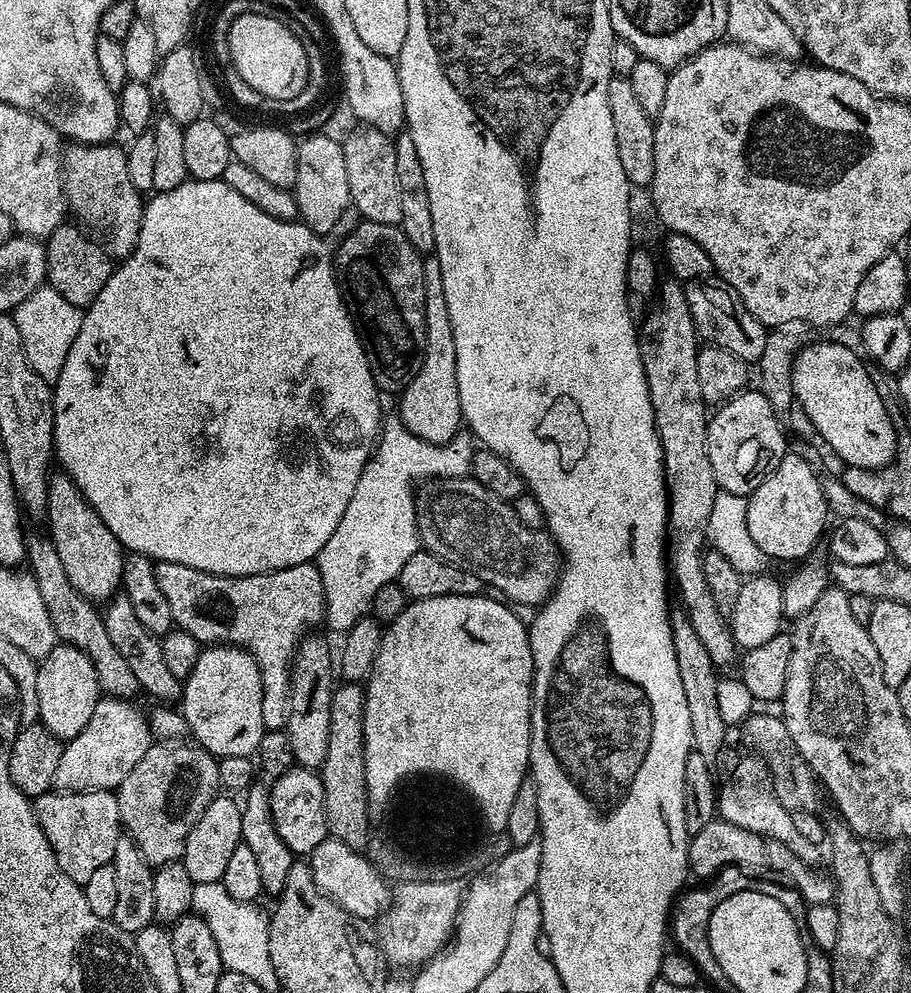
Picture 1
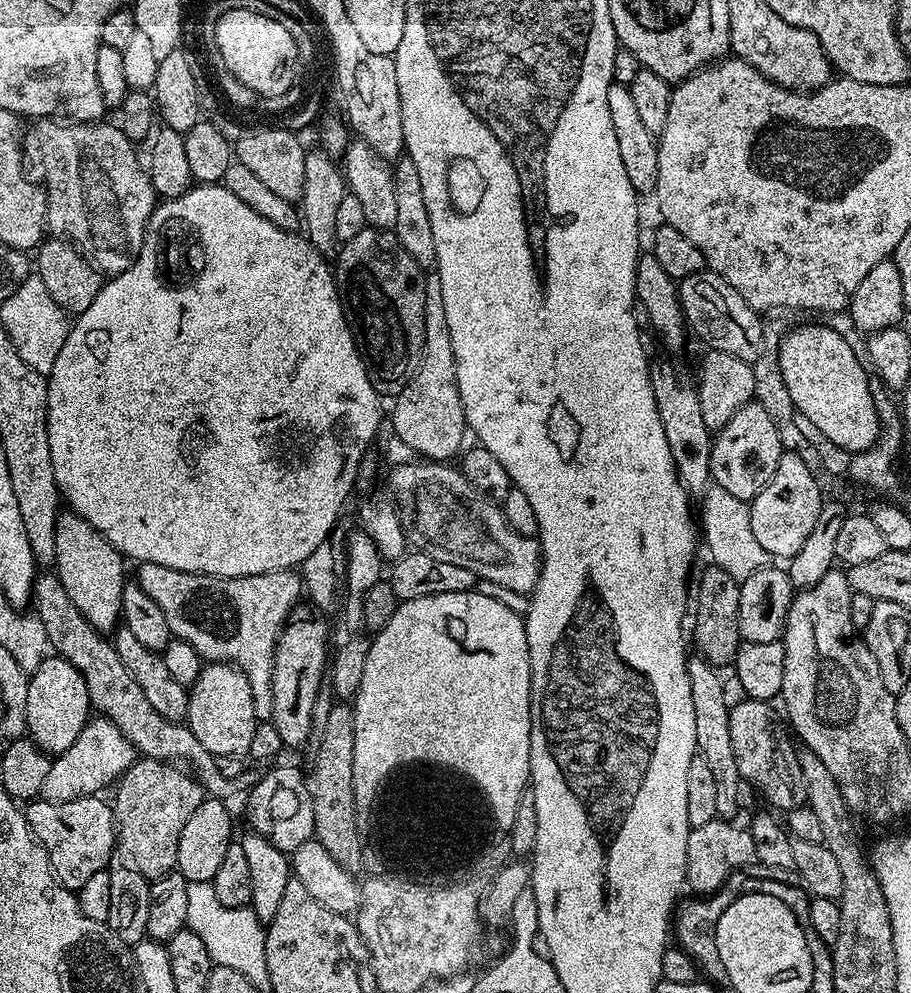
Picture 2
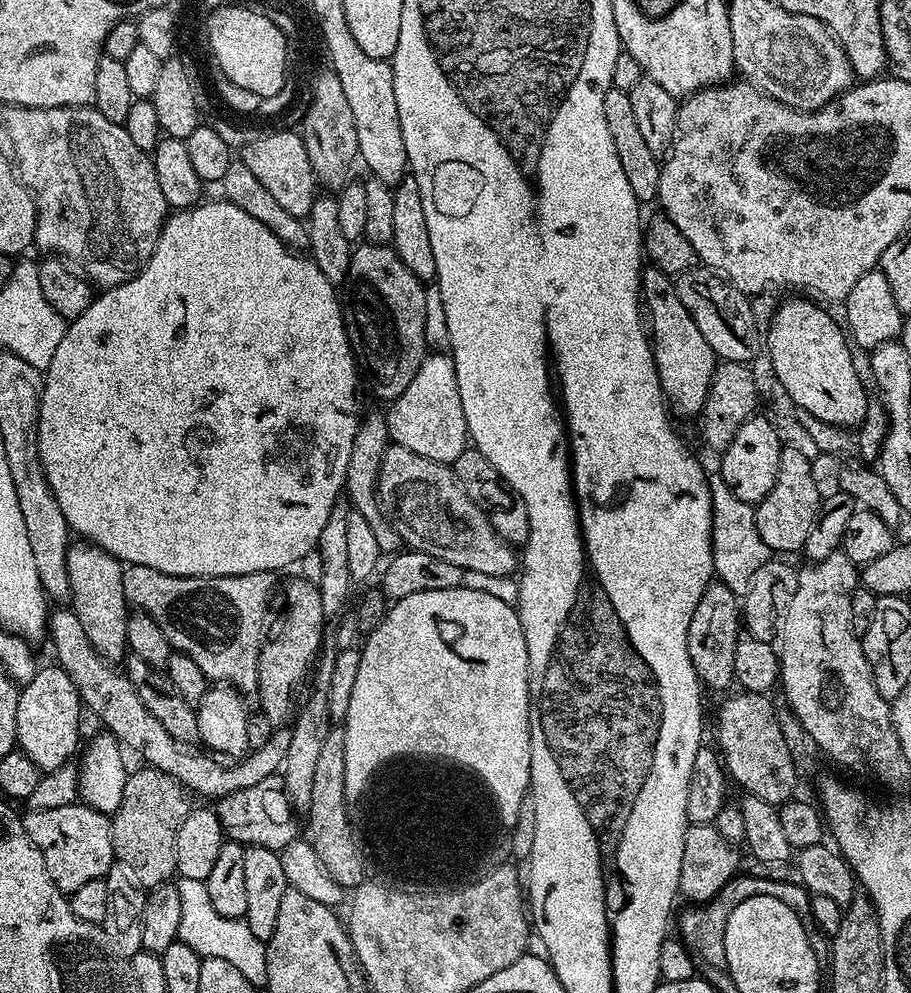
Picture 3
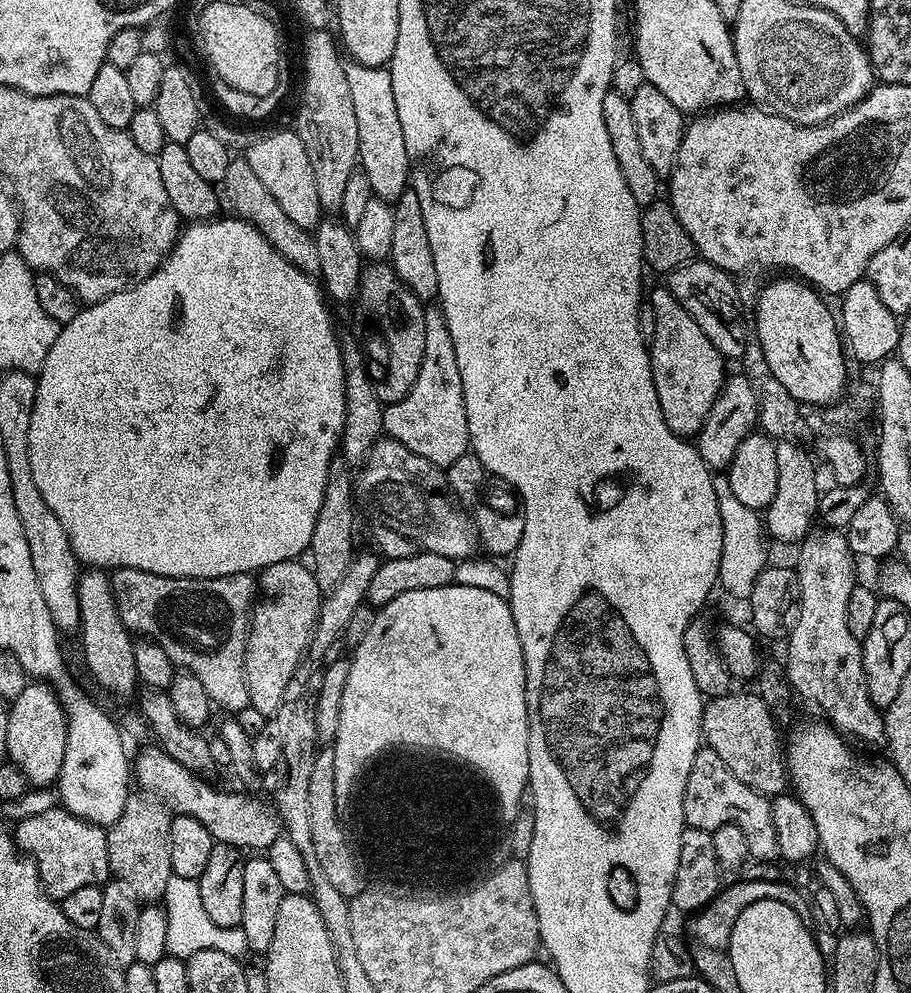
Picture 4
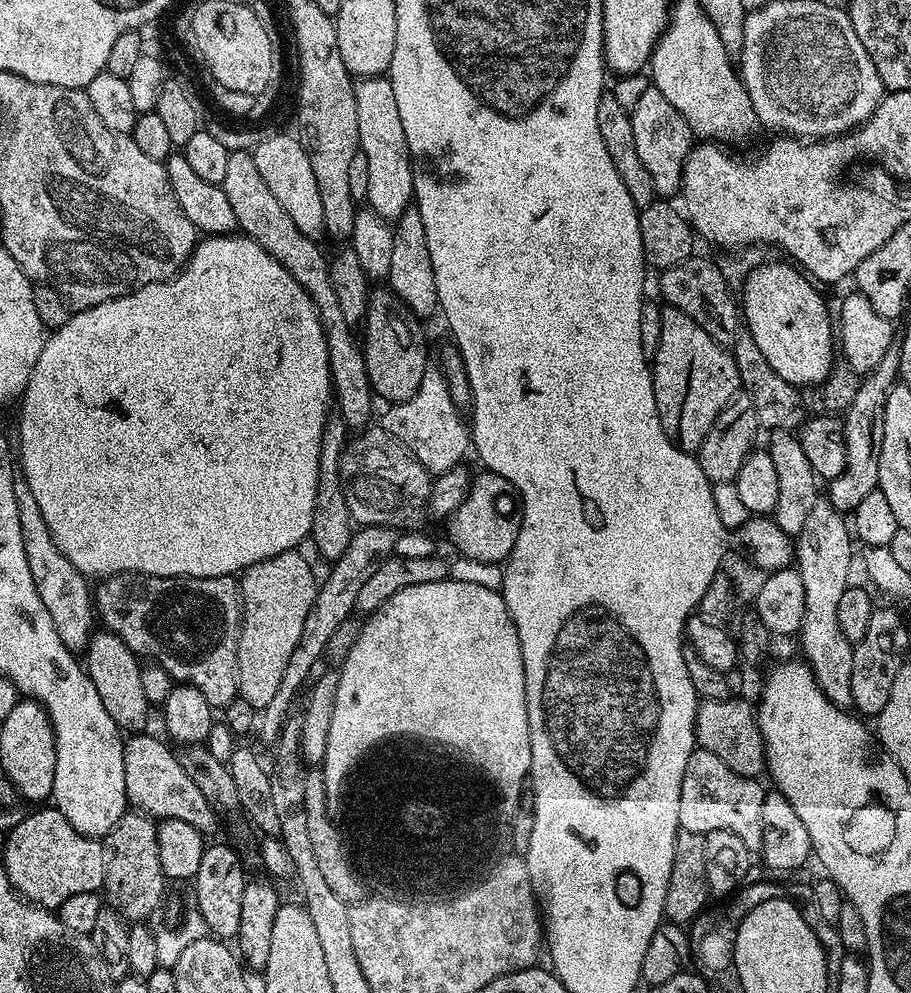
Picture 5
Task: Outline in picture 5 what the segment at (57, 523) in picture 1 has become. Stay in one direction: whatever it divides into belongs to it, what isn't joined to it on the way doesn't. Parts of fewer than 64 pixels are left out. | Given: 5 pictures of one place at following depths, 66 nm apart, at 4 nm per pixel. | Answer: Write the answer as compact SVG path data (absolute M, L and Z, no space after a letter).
M107 630L93 631L86 649L86 671L90 682L94 682L94 690L98 690L98 698L102 698L102 706L106 706L106 714L114 718L114 722L125 733L140 734L148 724L150 705L142 690L141 661L132 653L130 646L118 638L118 634Z

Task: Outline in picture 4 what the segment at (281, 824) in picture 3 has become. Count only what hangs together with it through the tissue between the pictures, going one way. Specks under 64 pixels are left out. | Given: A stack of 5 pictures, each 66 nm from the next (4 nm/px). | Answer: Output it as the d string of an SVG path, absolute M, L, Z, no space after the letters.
M159 746L151 747L142 749L137 756L136 753L134 756L134 784L135 787L136 784L140 787L137 789L141 793L155 798L169 812L175 815L198 818L198 822L202 822L202 826L206 826L206 830L210 830L213 841L217 844L229 844L241 850L249 850L248 848L256 848L252 850L266 850L280 837L282 825L279 816L276 815L275 807L271 803L263 804L258 797L247 796L244 792L219 792L214 785L207 784L204 781L207 779L203 775L186 770L186 766L174 762L174 758L170 758L170 754L166 754L163 748Z

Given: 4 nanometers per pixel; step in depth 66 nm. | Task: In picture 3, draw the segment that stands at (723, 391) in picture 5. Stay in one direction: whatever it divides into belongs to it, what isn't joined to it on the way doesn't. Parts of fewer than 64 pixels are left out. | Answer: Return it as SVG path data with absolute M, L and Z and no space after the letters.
M651 266L645 267L640 274L640 294L643 311L652 318L652 357L656 363L660 389L664 392L667 407L675 415L677 412L680 416L699 417L708 397L712 375L716 373L718 358L714 350L710 350L710 342L706 342L706 338L702 338L698 331L698 326L694 326L690 310L682 306L676 281L669 273Z

